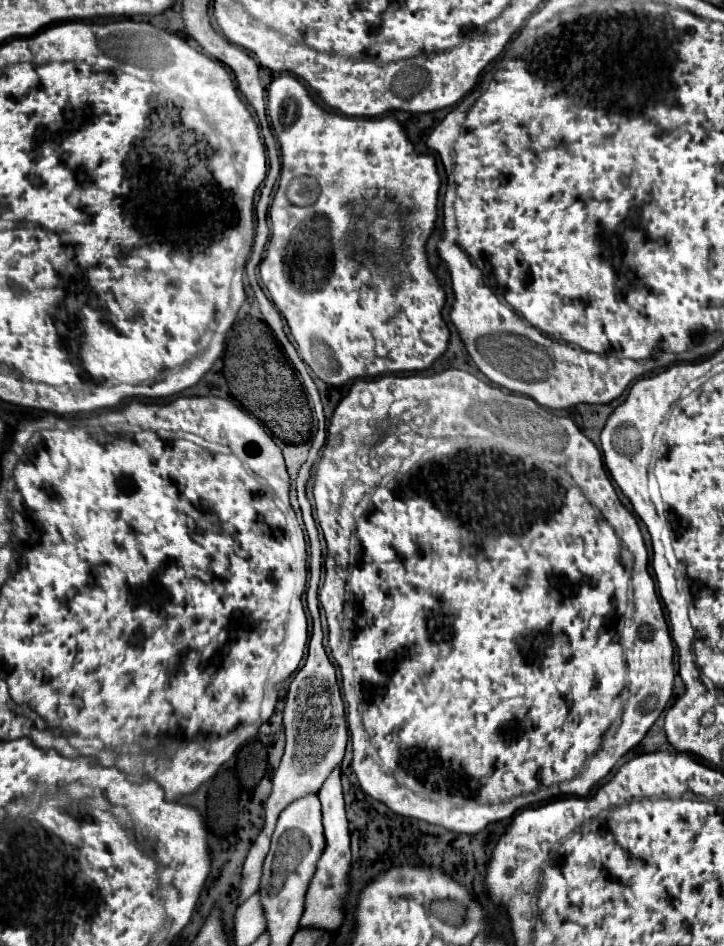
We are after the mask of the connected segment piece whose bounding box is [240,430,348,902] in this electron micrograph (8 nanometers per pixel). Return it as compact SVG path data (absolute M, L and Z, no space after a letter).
M314 430L312 438L310 438L310 454L308 460L302 464L300 474L296 478L296 490L298 490L298 502L302 508L302 520L310 538L310 578L308 578L308 610L312 616L312 636L308 642L308 656L304 666L294 674L290 686L288 686L288 696L286 696L286 708L284 708L284 728L286 728L286 752L282 756L282 762L278 766L278 770L272 776L272 794L268 796L264 810L266 810L266 826L262 828L260 836L256 838L256 842L252 844L248 858L244 862L244 870L242 870L242 886L240 886L240 902L244 902L248 896L252 896L258 886L260 886L260 878L262 878L262 864L264 858L268 854L270 848L270 836L274 832L278 814L284 810L284 806L290 804L290 800L296 800L308 792L318 792L320 786L324 784L328 772L332 772L332 768L336 764L342 762L344 750L346 750L346 742L348 742L348 726L346 726L346 716L344 716L344 702L340 698L340 690L338 690L338 682L336 682L336 670L332 666L332 662L328 660L324 646L322 646L322 630L320 630L320 611L319 600L316 598L316 590L320 584L320 562L322 562L322 554L320 554L320 540L318 532L316 532L316 524L312 518L312 510L310 510L310 502L306 498L306 482L310 478L310 470L312 464L318 458L320 448L324 446L324 430Z

